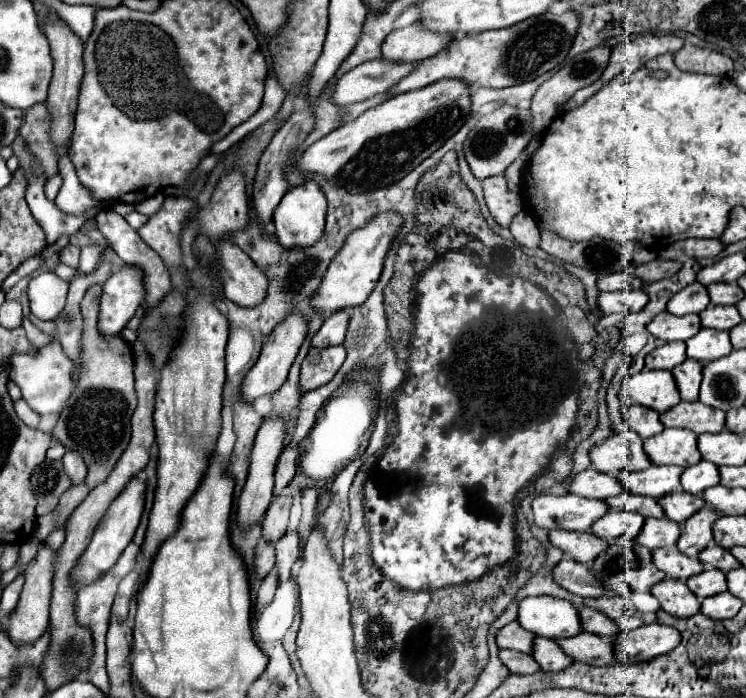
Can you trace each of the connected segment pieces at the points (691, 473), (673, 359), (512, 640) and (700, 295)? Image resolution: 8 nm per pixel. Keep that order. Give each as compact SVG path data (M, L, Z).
M700 461L694 467L686 467L680 475L680 485L684 491L692 493L692 495L700 495L700 491L718 485L720 483L720 473L718 467L714 463L708 461Z
M664 343L646 355L646 369L672 369L686 359L684 343Z
M512 621L496 633L496 643L500 649L514 649L520 653L530 653L534 635L530 631L524 631L518 621Z
M692 283L684 287L684 291L678 291L672 295L672 299L666 305L666 311L672 315L688 315L688 313L702 313L710 305L706 287L700 283Z

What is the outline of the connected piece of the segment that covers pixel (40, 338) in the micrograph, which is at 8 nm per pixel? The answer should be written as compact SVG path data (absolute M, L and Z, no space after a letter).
M24 317L22 327L24 327L29 342L37 348L43 347L51 341L51 337L46 333L42 333L38 327L34 327L34 325L30 323L30 319L28 319L28 317Z

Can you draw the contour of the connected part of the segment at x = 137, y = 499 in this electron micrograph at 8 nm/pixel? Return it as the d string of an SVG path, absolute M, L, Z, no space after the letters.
M134 475L124 485L120 495L112 501L108 511L104 513L102 521L98 523L98 527L96 527L96 531L92 535L92 541L90 541L88 549L80 557L80 563L76 565L76 569L72 571L72 579L78 585L86 585L86 583L96 581L96 577L100 577L104 571L108 571L116 563L116 557L120 557L124 547L132 541L134 531L136 531L136 527L140 523L140 517L142 517L142 511L144 511L144 495L146 495L146 479L140 479L138 475Z

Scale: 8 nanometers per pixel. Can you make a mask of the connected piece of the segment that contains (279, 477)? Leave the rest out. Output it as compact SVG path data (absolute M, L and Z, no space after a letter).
M286 447L276 463L276 471L274 471L274 495L280 495L282 489L292 481L294 473L296 473L296 463L298 463L298 449L296 447Z

